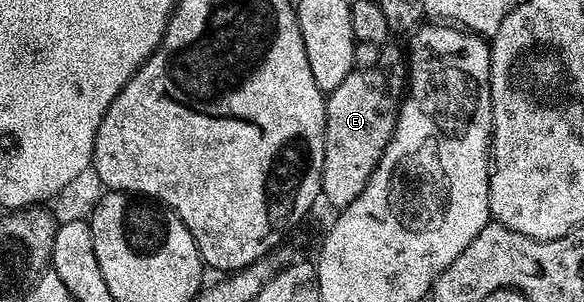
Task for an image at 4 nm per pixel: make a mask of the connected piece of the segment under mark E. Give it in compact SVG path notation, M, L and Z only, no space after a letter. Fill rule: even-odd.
M381 67L355 68L326 96L326 153L324 154L324 170L322 171L321 199L327 200L334 210L346 208L364 190L368 178L376 170L388 142L394 137L398 121L399 93L394 93L388 77L382 73Z

